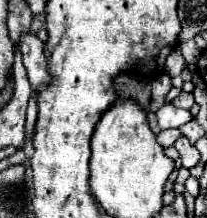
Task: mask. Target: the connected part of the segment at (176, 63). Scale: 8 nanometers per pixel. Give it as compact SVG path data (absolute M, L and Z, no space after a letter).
M174 48L174 50L168 54L168 58L166 58L166 74L168 74L168 76L178 76L178 74L184 70L184 66L186 66L186 62L184 62L180 50Z

